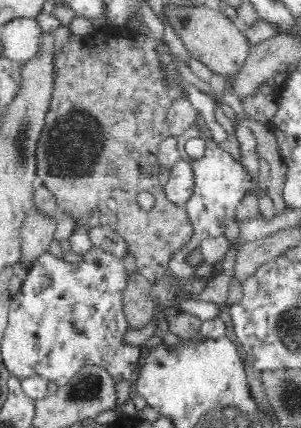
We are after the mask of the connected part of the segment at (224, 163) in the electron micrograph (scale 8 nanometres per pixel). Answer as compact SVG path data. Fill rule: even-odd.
M196 124L190 126L178 139L178 152L180 158L188 162L192 166L195 175L195 188L193 196L184 204L189 216L193 233L191 239L185 244L183 250L180 250L169 263L169 268L174 272L173 274L178 277L184 277L192 280L197 266L192 266L188 262L188 256L198 250L201 244L210 237L222 237L226 224L233 220L235 217L236 208L244 196L248 196L250 192L255 191L258 198L258 188L262 182L257 177L253 177L240 163L218 147L212 141L201 127ZM192 138L200 138L206 141L206 150L204 156L198 160L189 158L185 150L185 144Z

